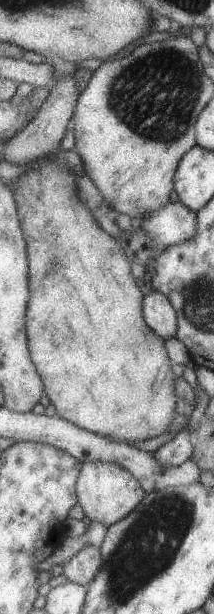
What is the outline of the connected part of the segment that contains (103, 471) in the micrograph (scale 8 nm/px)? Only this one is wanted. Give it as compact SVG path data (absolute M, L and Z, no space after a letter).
M93 460L84 464L79 478L79 497L80 504L92 521L114 526L129 517L148 495L138 477L118 463Z

